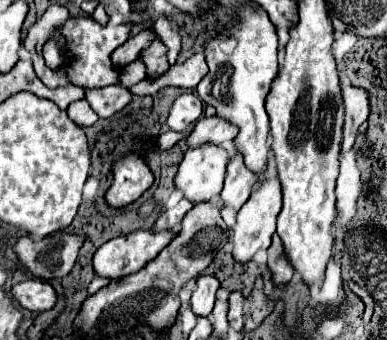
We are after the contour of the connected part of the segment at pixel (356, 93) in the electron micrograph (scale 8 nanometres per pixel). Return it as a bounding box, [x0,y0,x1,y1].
[340,86,370,150]

